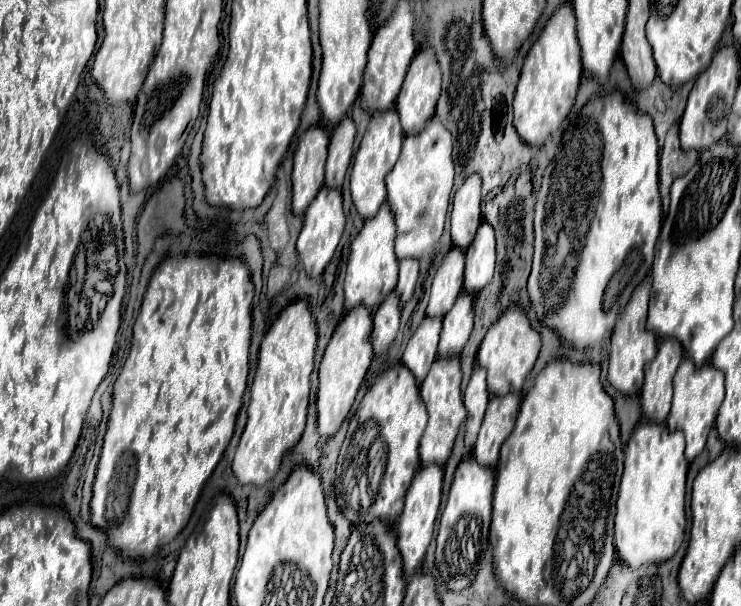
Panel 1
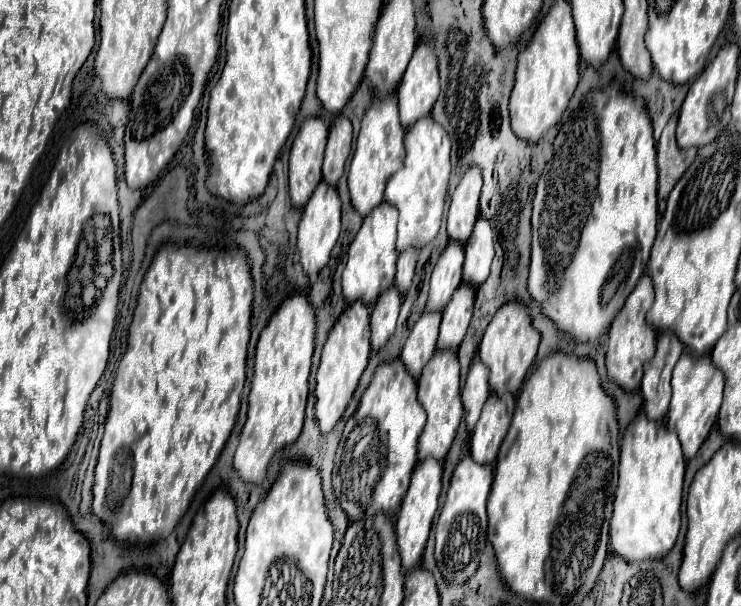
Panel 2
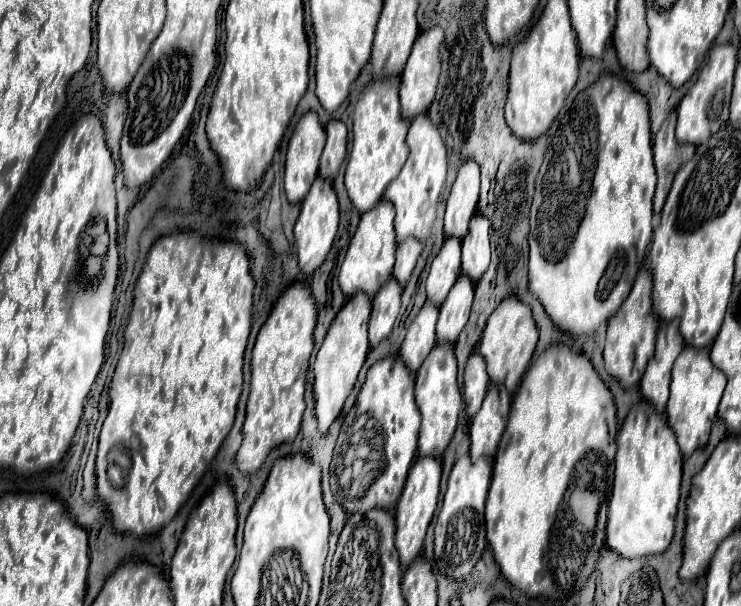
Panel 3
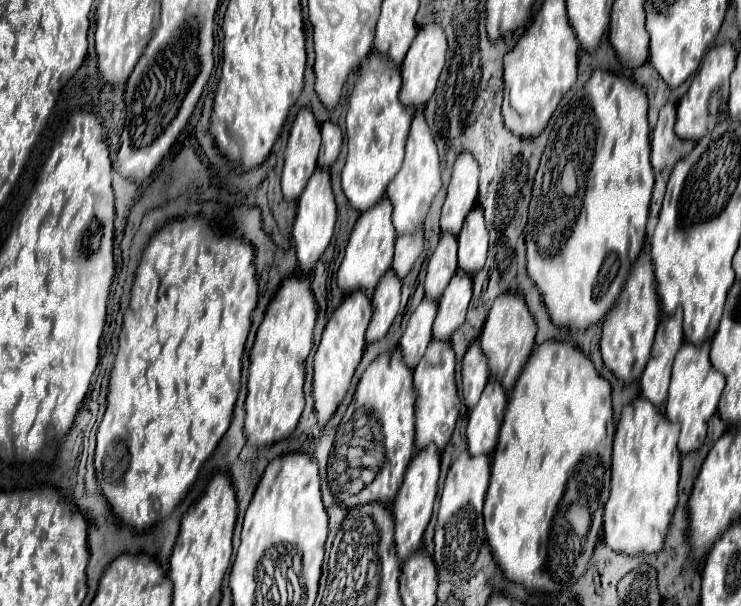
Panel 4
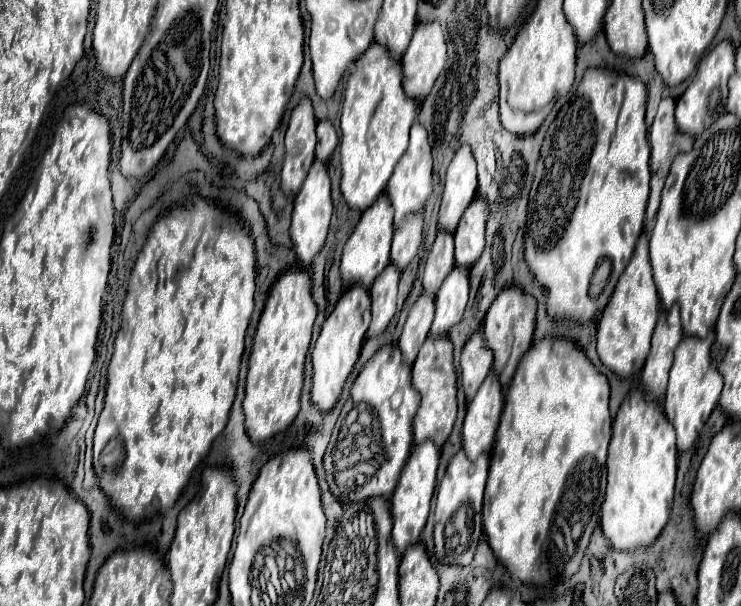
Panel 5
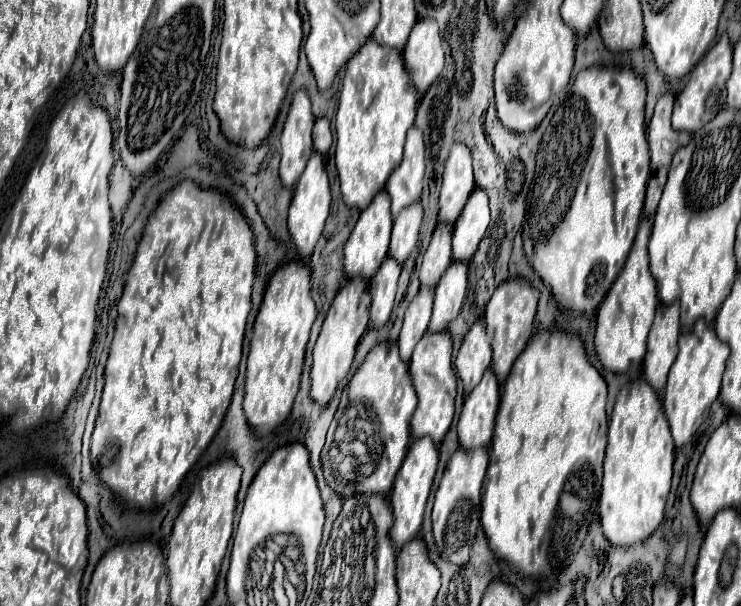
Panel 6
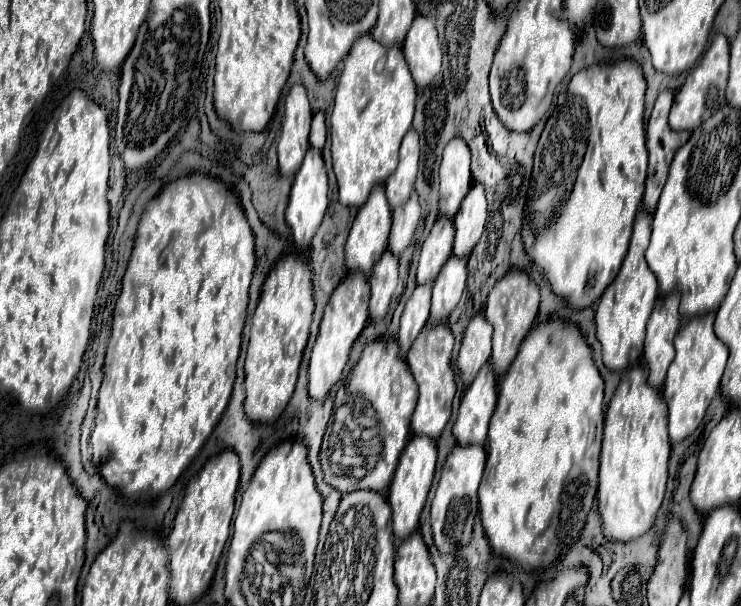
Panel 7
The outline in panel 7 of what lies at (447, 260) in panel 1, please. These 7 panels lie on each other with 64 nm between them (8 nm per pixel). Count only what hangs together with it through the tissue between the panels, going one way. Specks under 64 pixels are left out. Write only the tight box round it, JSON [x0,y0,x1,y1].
[416,216,454,284]

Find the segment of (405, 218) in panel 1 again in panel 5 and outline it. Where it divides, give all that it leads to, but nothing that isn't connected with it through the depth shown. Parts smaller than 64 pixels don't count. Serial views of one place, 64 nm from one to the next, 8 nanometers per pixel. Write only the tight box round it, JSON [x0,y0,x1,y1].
[386,122,432,224]

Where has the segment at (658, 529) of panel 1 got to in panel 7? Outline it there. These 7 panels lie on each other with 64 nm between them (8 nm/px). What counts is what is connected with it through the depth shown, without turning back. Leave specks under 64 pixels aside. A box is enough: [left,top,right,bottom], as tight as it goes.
[598,366,668,542]

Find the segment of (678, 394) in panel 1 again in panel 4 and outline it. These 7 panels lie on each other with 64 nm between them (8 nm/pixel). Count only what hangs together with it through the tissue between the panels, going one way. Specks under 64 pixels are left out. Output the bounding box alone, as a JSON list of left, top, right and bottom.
[666,340,724,454]

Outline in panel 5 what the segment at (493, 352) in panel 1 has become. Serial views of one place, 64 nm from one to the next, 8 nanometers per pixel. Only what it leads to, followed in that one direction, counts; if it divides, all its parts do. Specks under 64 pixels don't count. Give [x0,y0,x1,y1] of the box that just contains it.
[484,286,536,386]

